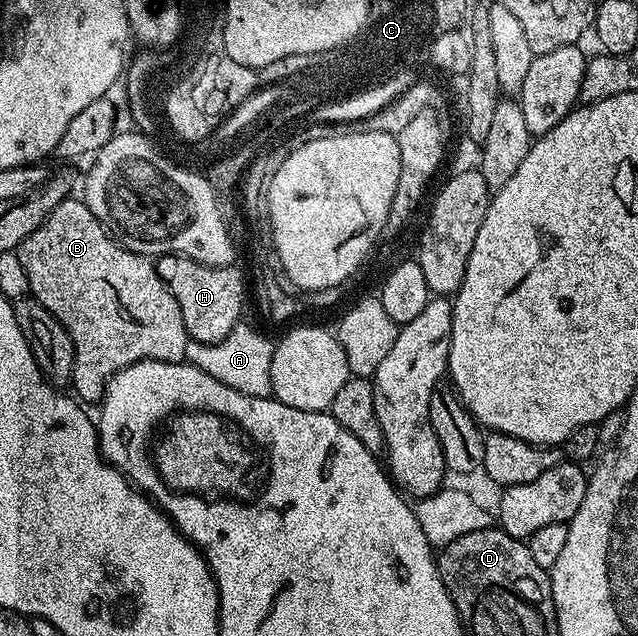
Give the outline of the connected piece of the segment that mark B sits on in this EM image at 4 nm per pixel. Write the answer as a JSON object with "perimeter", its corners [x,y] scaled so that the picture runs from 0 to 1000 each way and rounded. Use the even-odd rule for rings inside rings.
{"perimeter":[[[111,310],[100,314],[94,322],[88,322],[88,329],[82,329],[78,340],[63,354],[63,360],[56,360],[49,366],[25,393],[31,404],[31,417],[38,417],[38,429],[44,429],[47,464],[60,470],[63,480],[69,480],[69,486],[75,486],[75,492],[82,492],[82,498],[88,498],[88,505],[94,505],[94,511],[100,511],[107,530],[113,533],[116,572],[110,588],[110,602],[113,610],[116,608],[118,616],[114,615],[114,619],[130,635],[152,635],[160,623],[165,621],[166,607],[171,605],[172,594],[182,586],[188,586],[196,577],[207,575],[208,571],[218,571],[227,564],[243,564],[259,571],[284,571],[290,566],[295,528],[292,525],[292,513],[288,511],[288,498],[282,498],[282,480],[276,480],[276,467],[262,454],[257,442],[248,432],[246,418],[230,403],[215,401],[210,395],[202,395],[201,390],[191,387],[161,357],[160,349],[144,335],[144,329],[138,329],[138,322],[127,311]]]}

